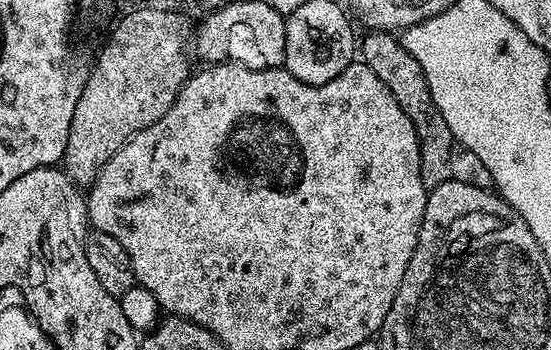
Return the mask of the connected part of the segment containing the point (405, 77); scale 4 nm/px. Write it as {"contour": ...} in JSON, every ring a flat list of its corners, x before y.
{"contour":[[370,30,365,34,367,36,363,40,361,37,360,40,361,63,367,64,372,74,376,74,376,78,380,78,380,82,384,82,388,90,392,90,392,98,400,102,400,110,404,110,404,114,408,114,408,118,412,118,416,126,416,134,420,142,420,174,424,186,429,190,444,182,455,180,474,184,477,188,490,188,494,179,488,166,484,166,484,162,480,162,480,158,476,158,476,154,472,154,468,146,460,143,456,134,448,130,448,122,444,122,444,114,436,110,436,102,432,102,432,94,428,90,424,70,420,70,420,62,416,62,416,58,412,58,412,54,404,50,401,39,395,33]]}

